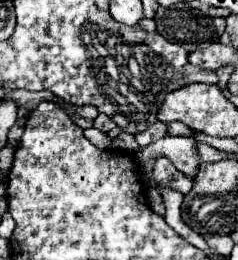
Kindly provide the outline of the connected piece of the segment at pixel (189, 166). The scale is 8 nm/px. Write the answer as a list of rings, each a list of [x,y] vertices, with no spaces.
[[[166,135],[148,147],[140,147],[135,156],[140,164],[144,164],[144,161],[148,161],[150,157],[154,157],[154,159],[168,157],[176,165],[176,169],[182,171],[190,179],[196,177],[198,167],[200,167],[196,141],[192,137],[170,137],[170,135]]]

